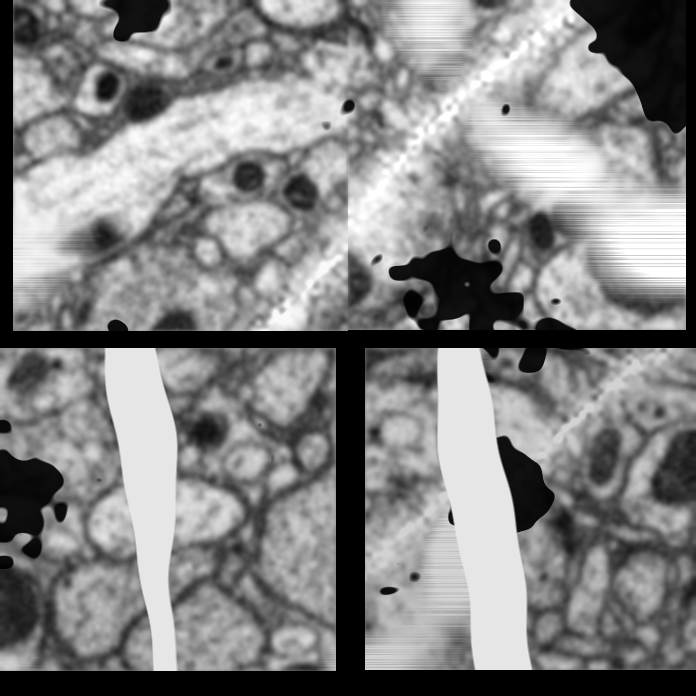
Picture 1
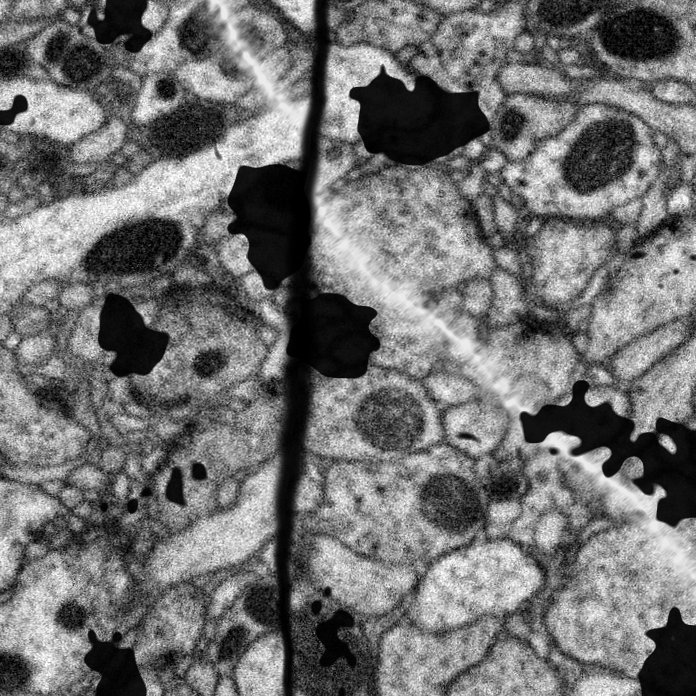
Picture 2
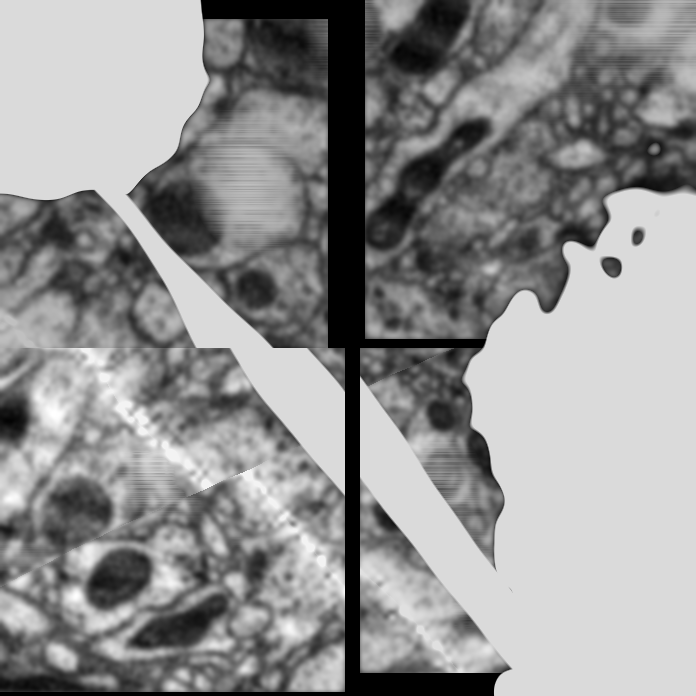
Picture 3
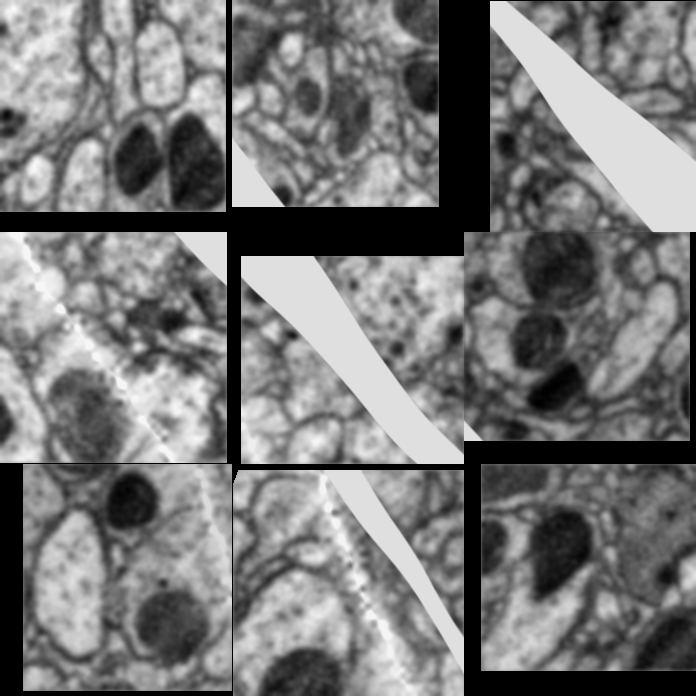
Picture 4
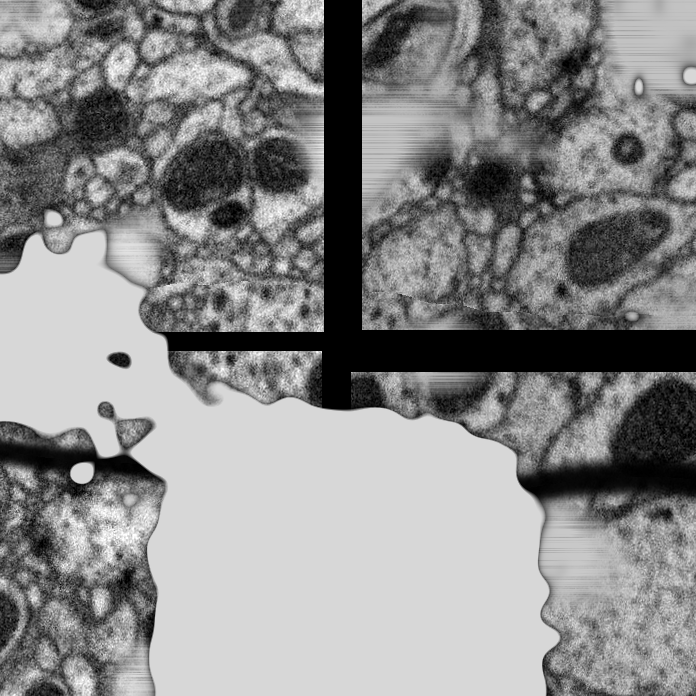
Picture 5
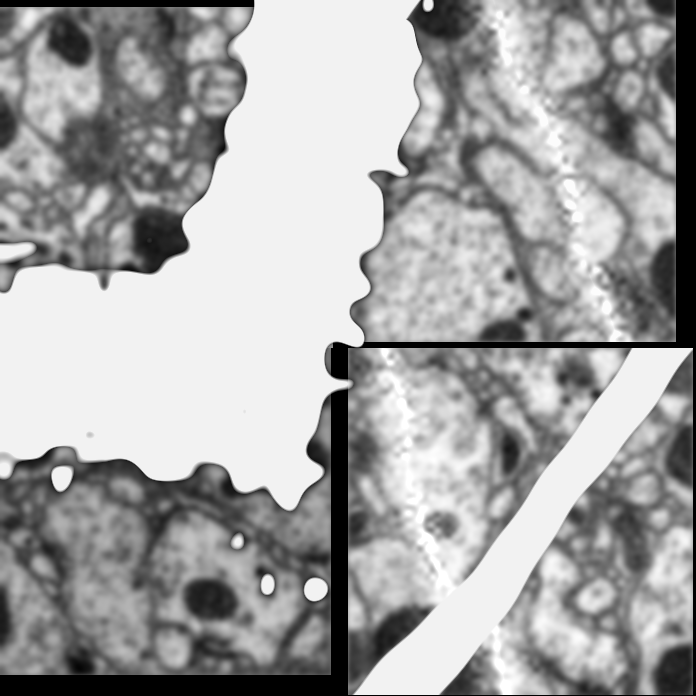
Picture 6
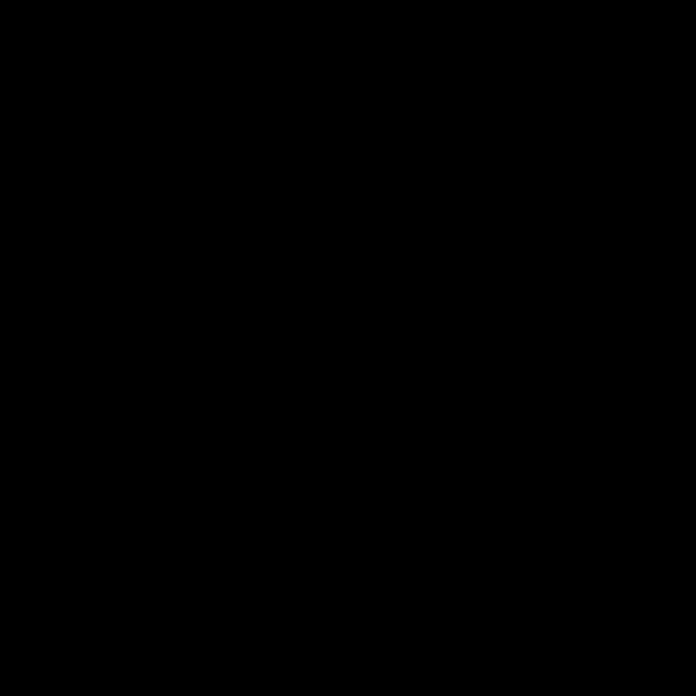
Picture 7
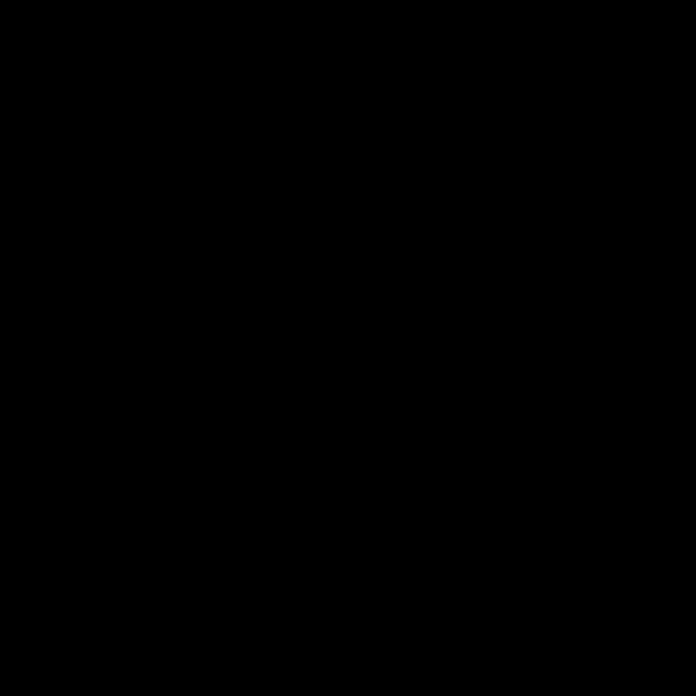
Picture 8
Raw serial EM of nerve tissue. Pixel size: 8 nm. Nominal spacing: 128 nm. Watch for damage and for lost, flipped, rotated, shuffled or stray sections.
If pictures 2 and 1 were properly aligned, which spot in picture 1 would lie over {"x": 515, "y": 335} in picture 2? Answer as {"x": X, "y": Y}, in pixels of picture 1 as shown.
{"x": 593, "y": 655}

